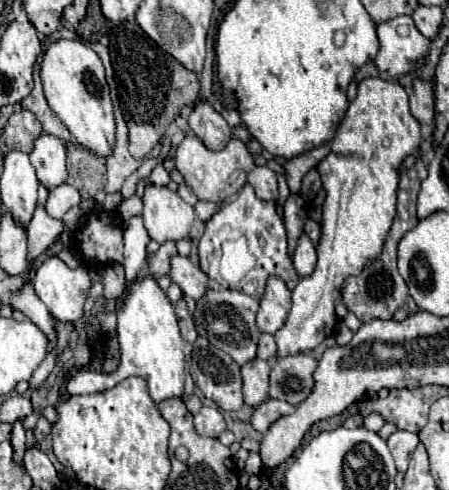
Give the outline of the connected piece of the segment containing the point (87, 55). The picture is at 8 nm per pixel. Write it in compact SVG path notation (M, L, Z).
M58 40L50 44L50 48L44 54L40 78L48 106L70 130L78 146L86 148L90 154L96 154L98 158L112 156L112 148L116 144L114 106L110 100L110 88L106 82L104 66L98 54L80 40Z

